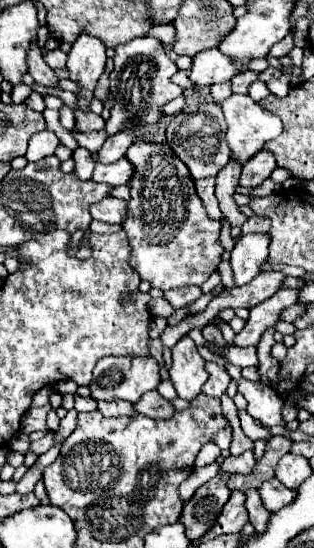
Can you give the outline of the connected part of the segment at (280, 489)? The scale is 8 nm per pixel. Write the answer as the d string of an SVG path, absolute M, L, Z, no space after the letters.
M271 478L261 484L259 496L263 500L263 506L269 512L277 512L277 510L285 508L287 504L291 504L291 500L295 500L295 490L289 490L277 478Z

